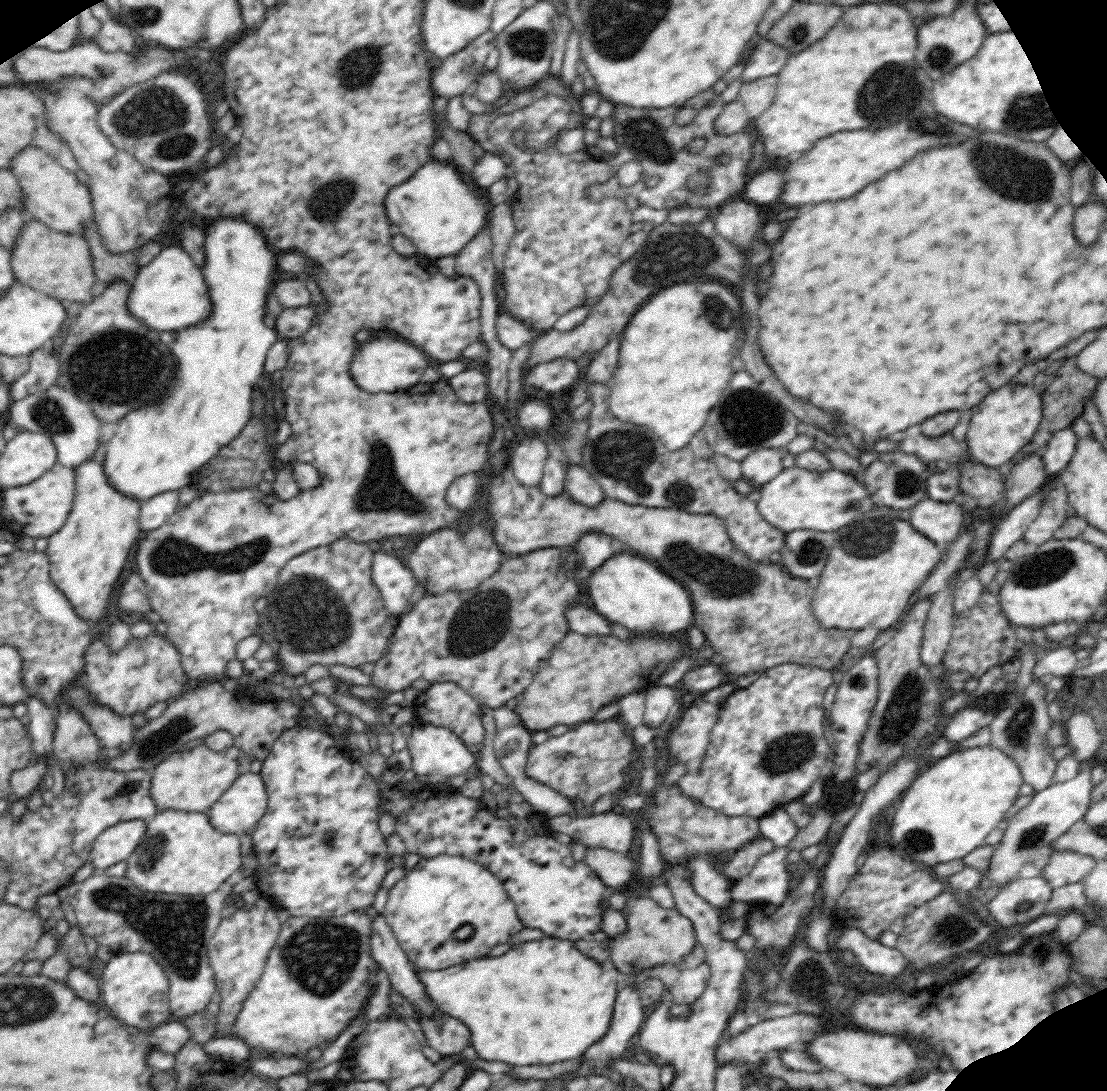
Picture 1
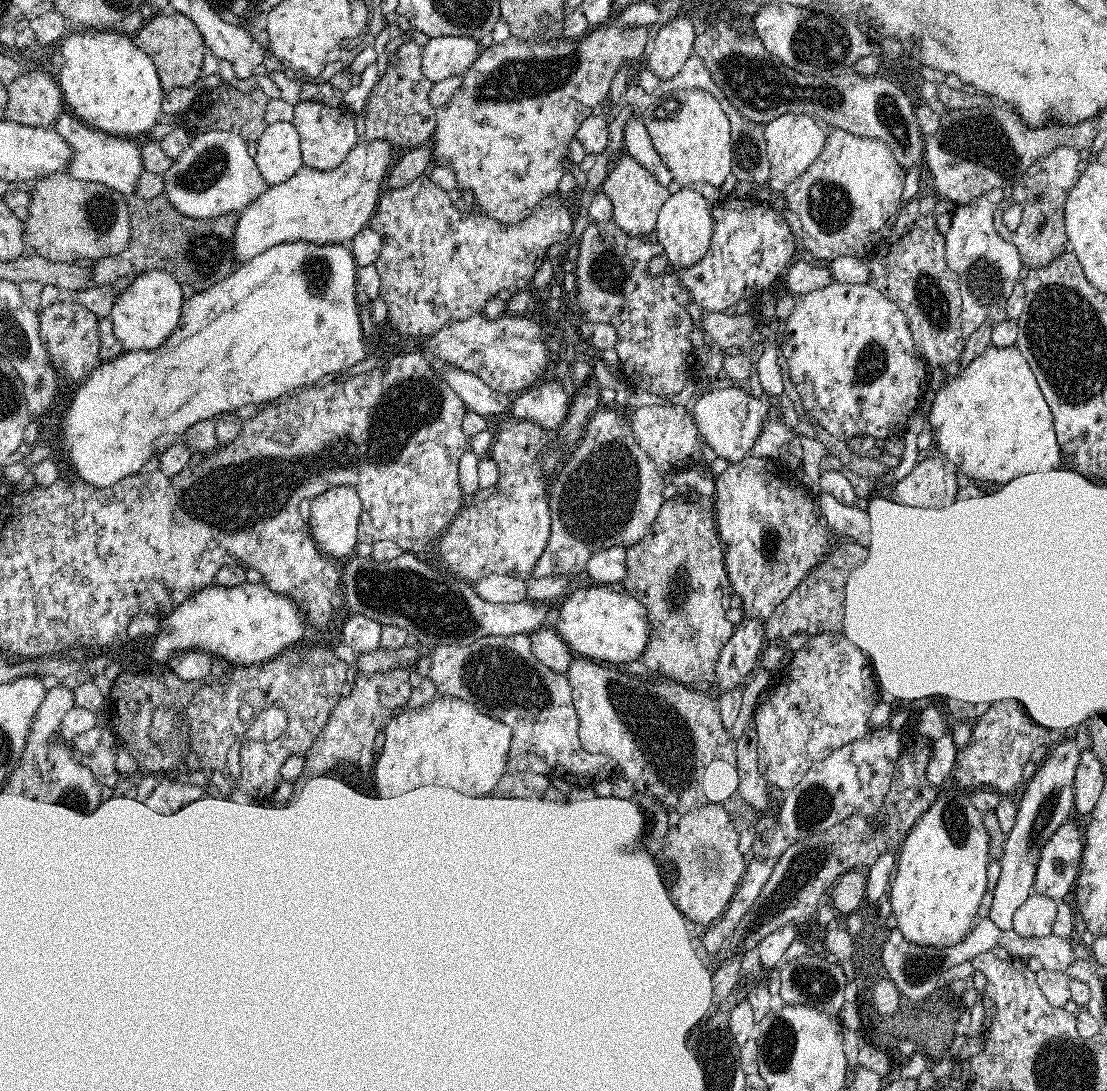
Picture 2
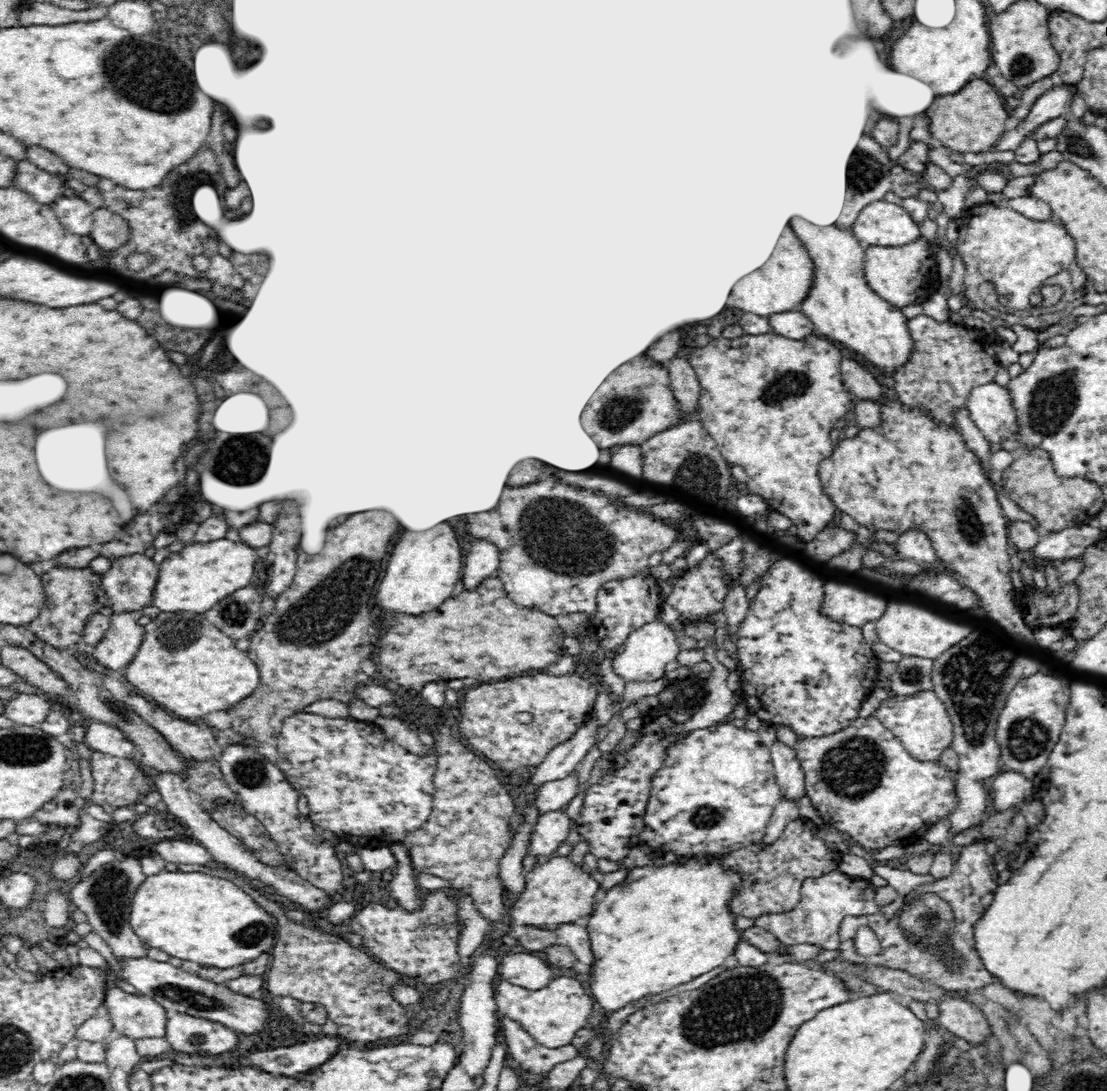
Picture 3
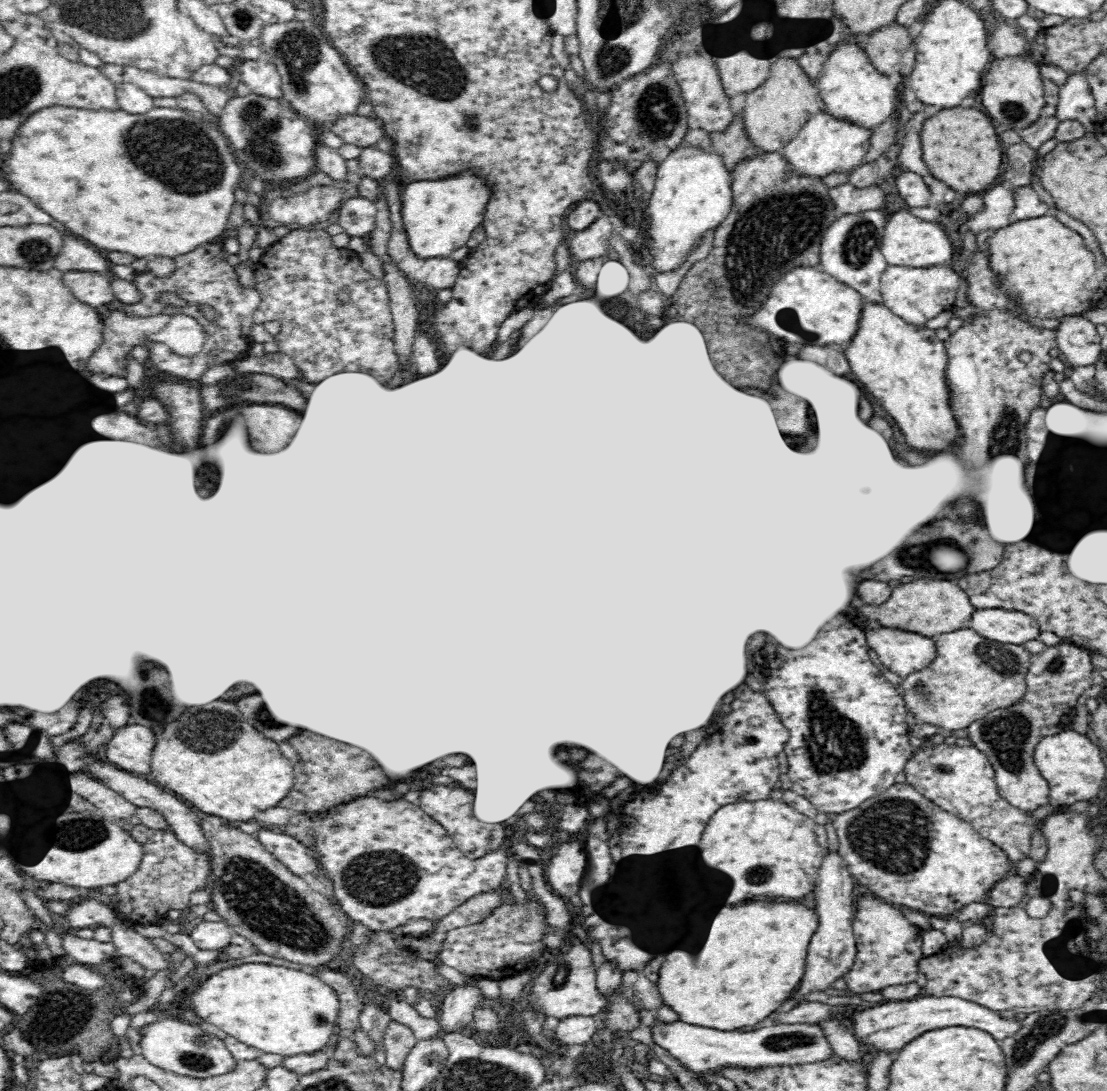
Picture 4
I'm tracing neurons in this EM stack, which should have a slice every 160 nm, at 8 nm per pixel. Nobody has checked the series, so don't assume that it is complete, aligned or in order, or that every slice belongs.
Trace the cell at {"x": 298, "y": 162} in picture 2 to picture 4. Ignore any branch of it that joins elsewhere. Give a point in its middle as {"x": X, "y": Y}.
{"x": 907, "y": 241}

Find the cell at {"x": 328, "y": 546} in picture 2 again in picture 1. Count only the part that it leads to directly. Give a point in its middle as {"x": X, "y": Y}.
{"x": 383, "y": 364}

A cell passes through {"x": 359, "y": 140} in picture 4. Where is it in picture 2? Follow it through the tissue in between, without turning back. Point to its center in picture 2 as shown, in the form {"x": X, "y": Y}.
{"x": 49, "y": 796}

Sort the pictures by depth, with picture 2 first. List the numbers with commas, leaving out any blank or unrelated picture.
2, 3, 1, 4

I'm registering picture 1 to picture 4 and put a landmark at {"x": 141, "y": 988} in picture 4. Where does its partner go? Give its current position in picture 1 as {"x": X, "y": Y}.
{"x": 1056, "y": 732}

